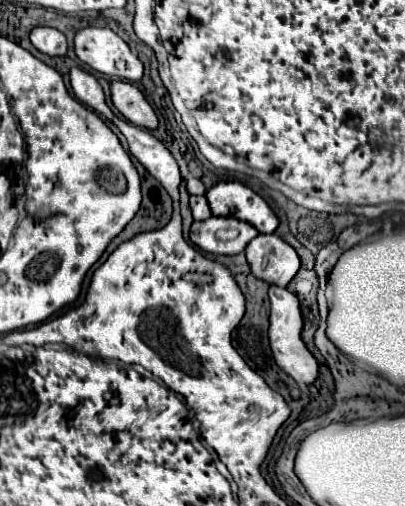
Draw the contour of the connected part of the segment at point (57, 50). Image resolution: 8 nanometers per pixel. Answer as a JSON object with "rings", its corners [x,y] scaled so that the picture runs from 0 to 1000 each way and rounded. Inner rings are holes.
{"rings":[[[91,51],[91,55],[77,59],[72,79],[77,79],[77,87],[81,87],[96,103],[106,103],[106,107],[116,107],[116,111],[160,111],[160,103],[165,103],[165,79],[160,79],[160,71],[156,71],[146,59],[136,59],[136,55]]]}

